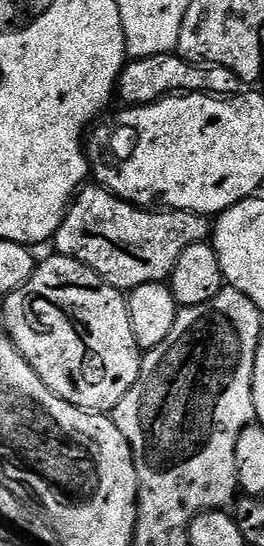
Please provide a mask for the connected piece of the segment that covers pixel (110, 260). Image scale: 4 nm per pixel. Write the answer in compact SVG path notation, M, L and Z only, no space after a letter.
M83 186L66 210L64 221L54 235L52 247L59 255L67 255L88 265L105 283L111 283L123 293L140 285L166 283L180 253L193 243L205 243L211 238L209 218L191 211L147 209L129 203L105 186Z

